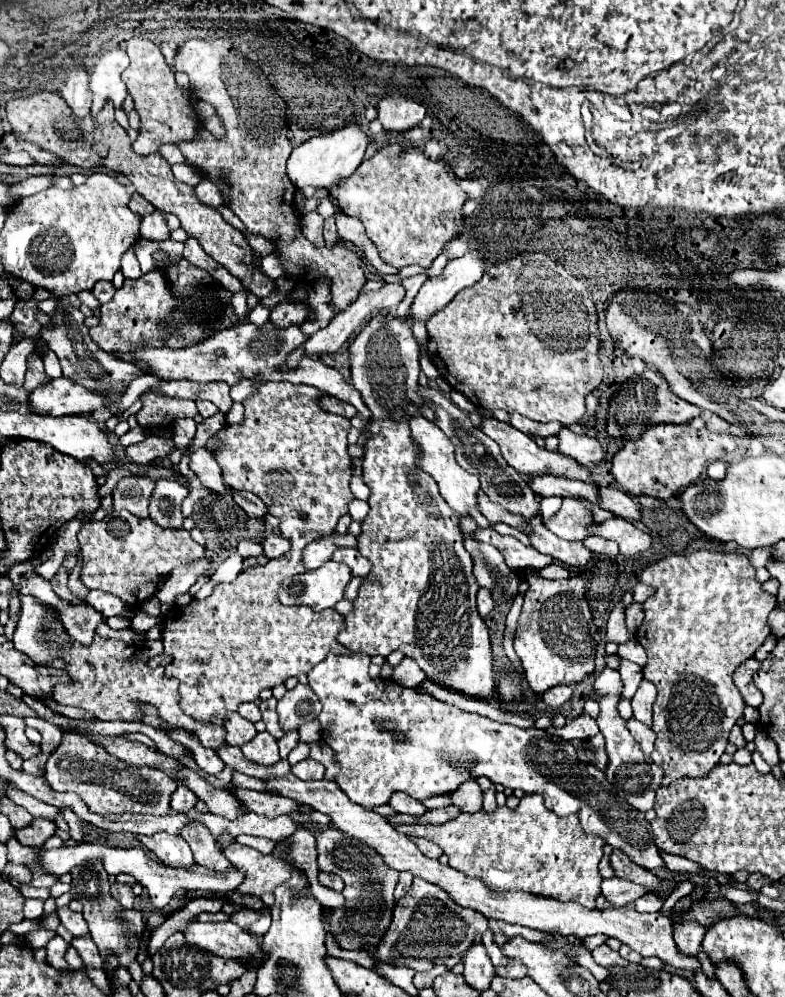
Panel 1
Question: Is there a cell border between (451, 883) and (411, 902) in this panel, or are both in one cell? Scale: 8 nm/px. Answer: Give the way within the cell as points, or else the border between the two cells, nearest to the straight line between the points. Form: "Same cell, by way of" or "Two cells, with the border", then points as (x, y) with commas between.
Two cells, with the border (413, 876), (425, 879), (427, 882), (441, 887), (459, 906), (479, 911), (479, 914), (485, 915), (489, 920)

